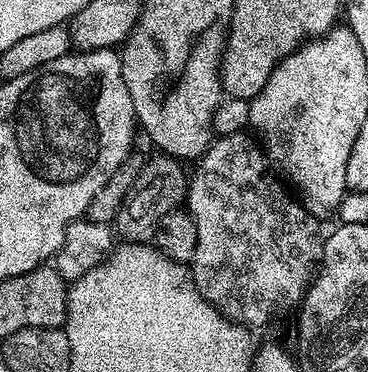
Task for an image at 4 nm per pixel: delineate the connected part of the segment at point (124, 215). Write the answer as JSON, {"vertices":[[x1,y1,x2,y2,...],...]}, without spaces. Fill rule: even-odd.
{"vertices":[[154,153,143,162,140,177,128,193,116,220,116,231,128,243,150,243,157,236,161,219,177,212,188,199,188,171,183,164,170,155]]}

